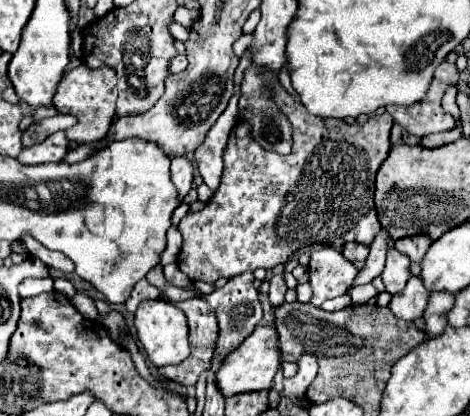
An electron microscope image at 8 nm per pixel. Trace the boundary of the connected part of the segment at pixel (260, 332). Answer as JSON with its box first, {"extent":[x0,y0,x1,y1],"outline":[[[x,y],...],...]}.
{"extent":[217,324,281,398],"outline":[[[275,324],[257,326],[255,332],[235,352],[231,352],[225,358],[223,366],[217,372],[217,386],[225,398],[233,396],[233,394],[241,394],[241,392],[269,390],[279,364],[281,364],[281,352],[279,352],[279,344],[277,344]]]}

